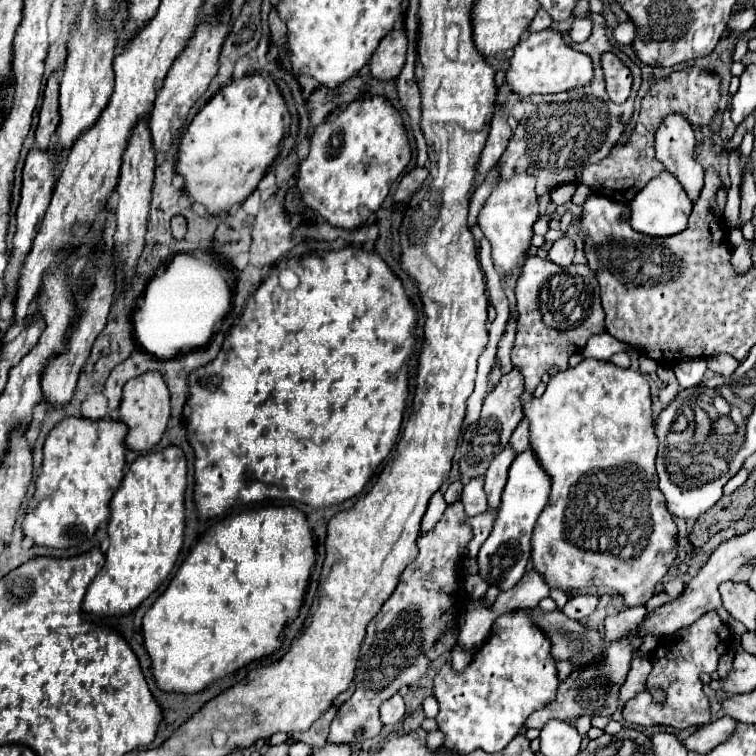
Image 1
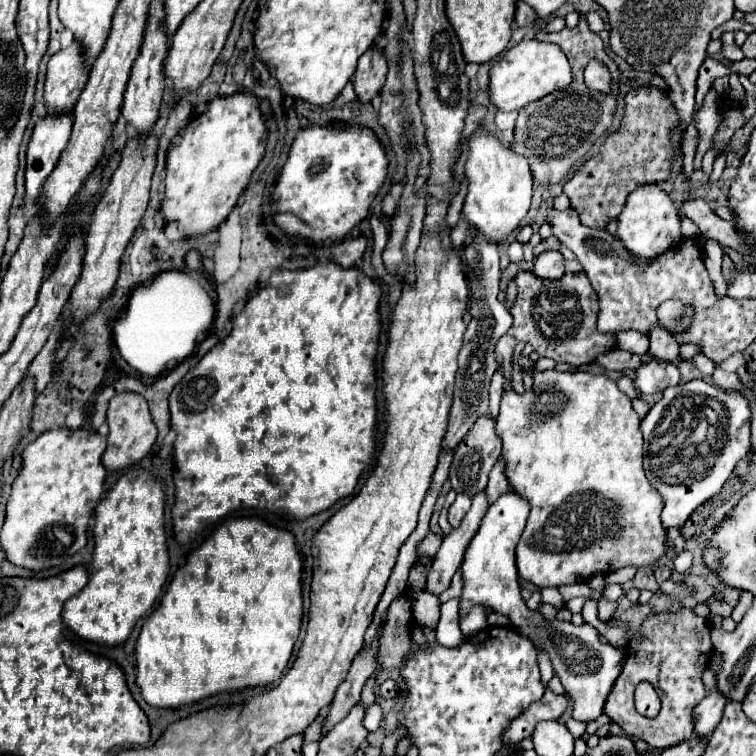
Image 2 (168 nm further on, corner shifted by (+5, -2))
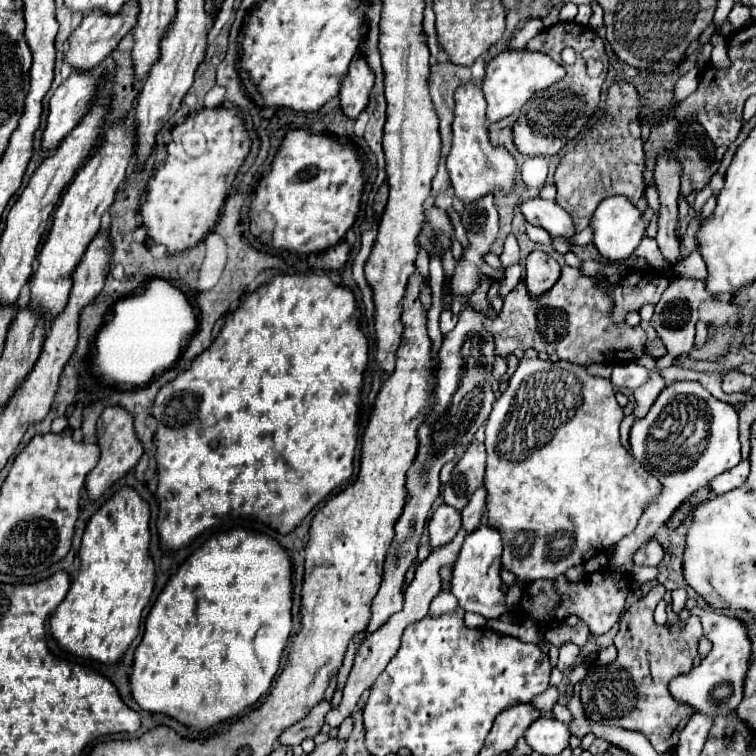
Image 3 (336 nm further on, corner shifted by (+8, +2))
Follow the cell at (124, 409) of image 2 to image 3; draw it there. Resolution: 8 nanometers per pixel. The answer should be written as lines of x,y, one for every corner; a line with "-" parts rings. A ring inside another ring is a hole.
110,405
102,411
98,419
98,445
100,445
100,461
86,477
86,489
92,501
96,501
102,493
106,493
122,475
126,475
142,457
142,443
138,441
134,429
134,417
120,405

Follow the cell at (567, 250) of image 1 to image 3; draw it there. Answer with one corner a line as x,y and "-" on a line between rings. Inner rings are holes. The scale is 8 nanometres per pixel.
532,251
526,261
526,283
532,295
546,293
560,279
560,263
546,251

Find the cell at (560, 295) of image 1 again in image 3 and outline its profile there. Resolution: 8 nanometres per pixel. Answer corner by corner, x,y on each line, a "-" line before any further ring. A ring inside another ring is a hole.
562,267
562,275
556,281
556,285
542,293
542,297
530,297
530,291
526,289
526,281
518,281
518,285
504,297
504,307
496,319
486,321
486,329
494,333
494,343
496,343
496,353
508,357
516,349
528,349
534,347
540,353
548,355
558,355
558,359
572,361
576,365
586,365
586,363
618,363
624,359
638,359
642,357
642,347
646,343
646,333
644,329
638,327
628,327
626,323
612,323
610,321
612,313
612,301
608,295
604,295
596,287
596,277
586,277
580,273
580,269

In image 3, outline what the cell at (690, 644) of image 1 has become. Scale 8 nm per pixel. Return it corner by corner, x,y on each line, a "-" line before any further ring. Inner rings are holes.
662,585
650,589
648,595
640,597
620,619
620,631
614,639
618,657
614,663
602,667
596,665
592,673
582,679
580,699
588,717
596,719
602,725
616,725
622,729
636,729
658,753
674,751
680,739
680,731
694,713
686,703
674,701
670,695
670,681
678,675
684,675
692,669
694,657
698,655
698,641
702,637
700,619
690,615
684,627
676,633
670,633
664,625
654,623
654,607
662,599
-
620,673
626,673
628,679
620,679
-
628,681
634,689
628,689

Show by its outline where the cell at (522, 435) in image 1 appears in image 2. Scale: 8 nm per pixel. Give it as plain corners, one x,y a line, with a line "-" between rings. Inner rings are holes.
501,459
495,463
491,475
489,475
489,483
485,487
485,493
487,493
487,503
493,505
503,493
509,491
509,485
505,481
505,473
503,473
503,465
501,465

